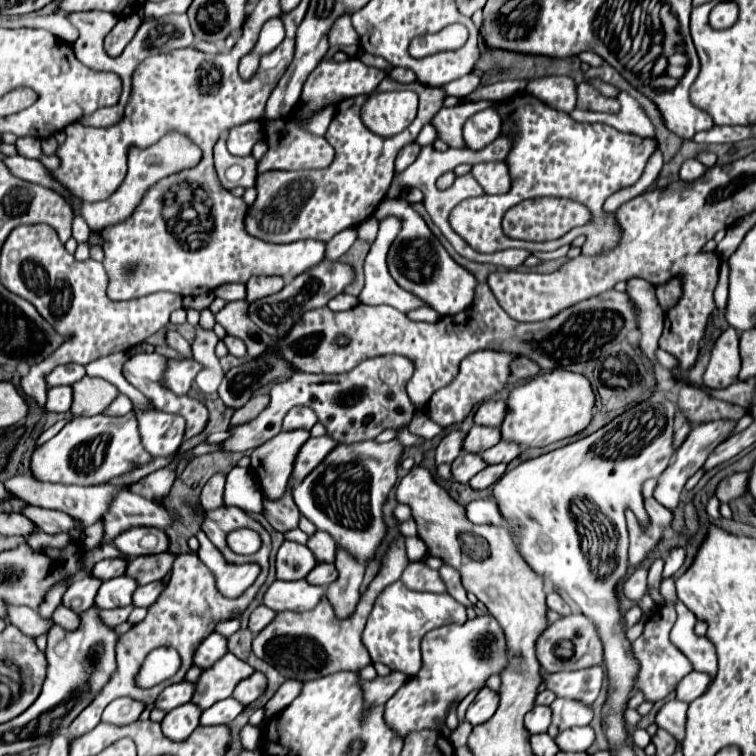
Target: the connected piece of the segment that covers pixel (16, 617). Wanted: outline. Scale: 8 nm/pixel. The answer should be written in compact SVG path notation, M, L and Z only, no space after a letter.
M6 604L6 616L8 616L10 624L20 628L24 634L30 634L32 638L48 632L50 626L54 624L52 620L38 618L38 612L32 610L32 608L26 608L26 606L10 606L10 604Z

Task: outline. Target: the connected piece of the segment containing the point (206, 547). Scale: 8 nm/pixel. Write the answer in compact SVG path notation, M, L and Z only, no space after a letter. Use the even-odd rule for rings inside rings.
M198 532L196 538L200 542L200 548L196 554L214 574L216 587L220 590L220 594L228 598L238 598L258 578L260 574L258 564L230 564L224 560L218 548L206 538L206 534Z

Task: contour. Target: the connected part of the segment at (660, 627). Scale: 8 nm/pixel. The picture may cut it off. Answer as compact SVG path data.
M674 594L666 596L666 604L662 608L658 608L648 618L648 624L646 624L642 636L632 642L634 654L640 660L640 672L638 672L638 686L636 686L636 690L642 690L644 696L646 696L646 700L650 700L650 702L664 700L670 692L676 690L678 682L686 674L692 672L690 660L670 642L670 630L672 630L672 626L676 622L676 610L674 610L674 604L672 604L674 600L676 600Z

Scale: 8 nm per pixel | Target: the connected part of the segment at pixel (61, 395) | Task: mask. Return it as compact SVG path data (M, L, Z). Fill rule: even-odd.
M70 386L48 388L48 400L46 400L48 412L70 412L70 406L72 406L72 388Z

